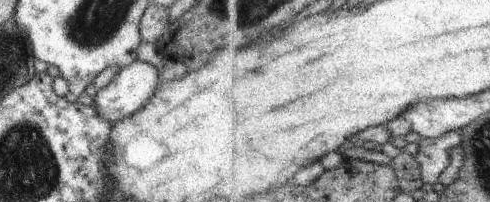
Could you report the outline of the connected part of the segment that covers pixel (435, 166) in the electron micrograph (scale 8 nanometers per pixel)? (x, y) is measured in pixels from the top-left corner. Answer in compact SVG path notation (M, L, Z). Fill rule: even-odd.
M458 131L446 133L438 138L420 138L417 143L416 161L420 163L422 182L438 184L440 175L450 165L452 149L462 146L462 135Z

